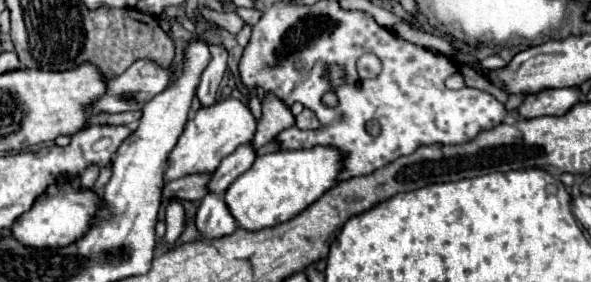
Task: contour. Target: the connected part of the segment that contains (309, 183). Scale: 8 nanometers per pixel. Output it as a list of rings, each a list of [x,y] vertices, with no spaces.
[[[314,146],[310,150],[280,150],[256,156],[252,168],[238,176],[224,192],[224,202],[228,204],[228,210],[238,226],[248,232],[282,224],[300,214],[336,184],[340,156],[342,154],[330,146]]]

